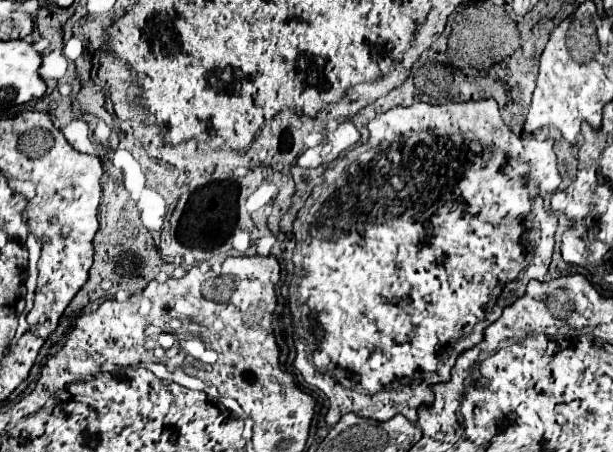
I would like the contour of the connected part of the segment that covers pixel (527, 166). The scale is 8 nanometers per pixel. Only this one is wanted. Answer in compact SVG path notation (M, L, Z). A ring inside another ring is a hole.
M494 99L466 101L466 103L444 103L444 105L428 105L428 103L418 101L410 107L400 107L400 109L396 107L396 109L390 109L386 113L370 119L368 121L368 131L370 131L370 137L368 137L366 143L348 149L344 153L344 157L340 157L336 161L334 167L324 171L324 183L312 189L312 193L306 201L306 207L302 207L298 211L298 215L294 219L294 227L292 227L292 235L296 239L296 253L302 259L302 269L300 269L300 277L294 277L294 281L290 283L290 293L294 291L294 297L298 297L298 303L302 307L306 307L304 317L308 317L314 323L314 327L318 327L322 331L322 335L316 343L316 349L312 351L312 361L308 359L302 341L296 339L296 343L294 343L296 345L296 359L294 359L292 367L304 377L304 381L310 387L320 389L328 397L328 403L330 403L328 413L326 413L326 425L328 427L334 427L334 423L344 413L350 413L350 411L358 413L358 417L370 417L370 419L378 419L378 421L388 421L394 415L402 413L412 423L416 423L418 409L422 405L430 405L430 401L434 399L428 385L450 381L450 369L454 367L458 355L464 353L466 349L474 347L476 343L480 343L484 339L484 329L498 319L498 317L486 317L494 309L494 305L498 309L502 309L502 307L506 307L504 297L514 297L516 293L522 293L522 291L518 291L518 289L522 289L522 287L518 287L518 281L526 283L528 279L544 277L544 273L548 271L550 259L552 259L554 231L558 227L558 219L544 211L544 195L558 189L558 185L562 181L560 173L558 173L558 167L556 167L556 155L552 151L554 139L538 141L530 135L512 133L510 127L502 121L500 111L498 111L498 103ZM454 345L458 347L456 353L450 353L450 357L446 357L446 361L442 361L442 369L436 371L436 365L442 359L442 353L446 353ZM324 367L326 367L326 371L344 369L346 375L330 373L336 379L334 381L332 377L320 375L320 373L324 373ZM394 379L406 379L406 381L418 381L418 383L410 383L404 389L376 393L380 387L392 383Z

